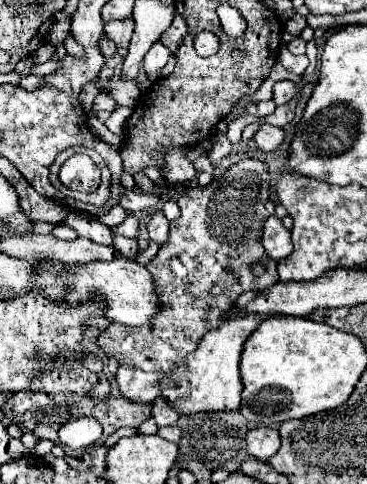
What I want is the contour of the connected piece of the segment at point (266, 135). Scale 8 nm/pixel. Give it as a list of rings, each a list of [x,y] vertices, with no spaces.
[[[262,124],[258,128],[254,140],[256,140],[256,146],[260,150],[276,150],[282,144],[284,136],[286,136],[286,132],[282,128],[274,128],[270,124]]]

